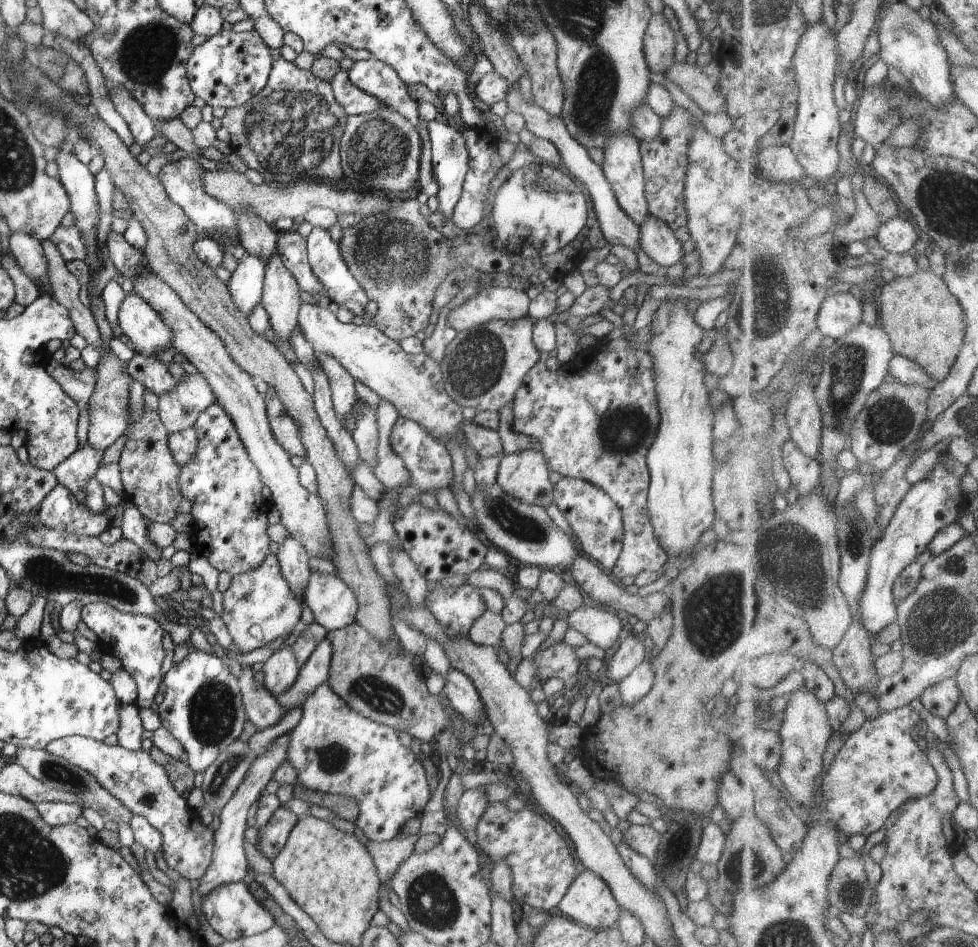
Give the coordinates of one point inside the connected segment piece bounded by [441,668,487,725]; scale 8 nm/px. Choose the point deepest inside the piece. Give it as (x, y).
(459, 689)

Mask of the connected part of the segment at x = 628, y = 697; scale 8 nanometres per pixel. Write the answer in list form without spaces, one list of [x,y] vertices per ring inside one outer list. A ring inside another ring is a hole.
[[[642,662],[629,676],[617,684],[624,705],[633,706],[650,690],[655,682],[655,670],[650,662]]]

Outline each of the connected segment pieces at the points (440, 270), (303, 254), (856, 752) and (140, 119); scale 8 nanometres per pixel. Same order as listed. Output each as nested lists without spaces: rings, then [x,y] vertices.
[[[396,200],[388,211],[374,215],[357,213],[338,213],[337,223],[342,227],[342,239],[339,243],[342,259],[346,262],[350,273],[366,292],[367,298],[376,302],[378,312],[368,321],[378,328],[387,338],[400,342],[405,338],[415,336],[429,326],[433,312],[434,296],[440,284],[450,272],[460,268],[470,268],[480,273],[506,273],[512,269],[513,262],[510,254],[506,254],[498,244],[492,244],[489,234],[481,235],[464,232],[452,240],[448,240],[442,232],[430,226],[427,217],[422,215],[421,204],[415,200]]]
[[[279,233],[277,254],[284,267],[294,276],[300,291],[327,293],[319,279],[312,273],[307,256],[307,241],[298,233]]]
[[[911,706],[884,713],[878,719],[869,719],[867,724],[846,738],[844,749],[824,778],[824,796],[831,820],[848,837],[864,835],[869,837],[886,827],[890,816],[910,799],[933,794],[940,783],[939,773],[930,760],[928,752],[920,748],[914,738],[923,717]]]
[[[124,88],[108,90],[110,90],[110,98],[115,110],[128,124],[134,143],[140,147],[146,147],[159,132],[154,120],[144,112],[140,104],[133,100]]]

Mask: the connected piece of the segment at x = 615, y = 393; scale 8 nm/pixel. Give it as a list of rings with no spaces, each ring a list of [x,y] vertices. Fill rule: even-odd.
[[[624,336],[616,340],[605,340],[597,344],[594,349],[588,349],[579,353],[573,360],[567,364],[560,366],[558,370],[552,372],[548,370],[544,363],[539,361],[524,378],[524,383],[516,392],[513,406],[513,428],[515,432],[530,436],[534,441],[539,441],[542,444],[541,452],[546,458],[546,463],[549,469],[553,472],[558,472],[562,477],[571,477],[581,479],[588,483],[594,484],[600,488],[605,494],[611,497],[611,500],[621,509],[623,514],[623,548],[616,564],[611,569],[610,574],[619,582],[626,576],[636,577],[643,571],[655,572],[661,570],[665,563],[668,563],[669,555],[659,544],[655,536],[651,521],[649,520],[647,510],[647,493],[649,488],[650,474],[646,463],[646,454],[648,448],[653,444],[659,424],[659,410],[656,404],[657,391],[655,382],[655,363],[654,358],[649,352],[636,350],[629,344]]]

